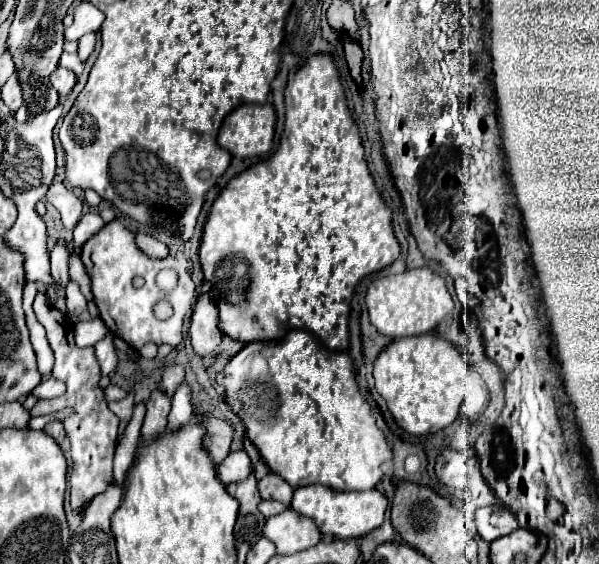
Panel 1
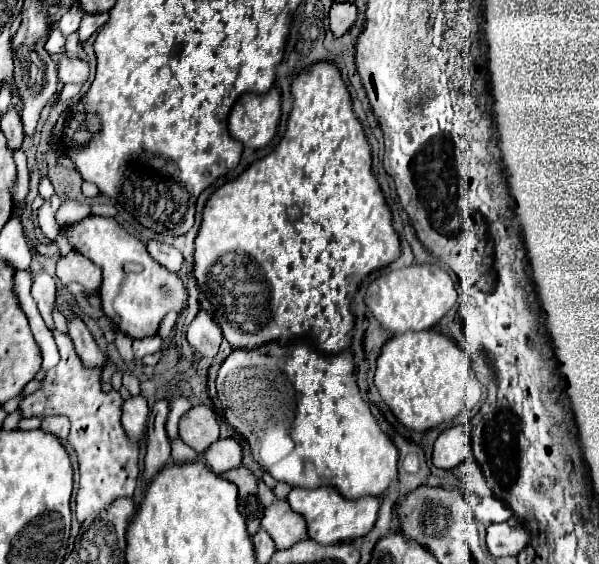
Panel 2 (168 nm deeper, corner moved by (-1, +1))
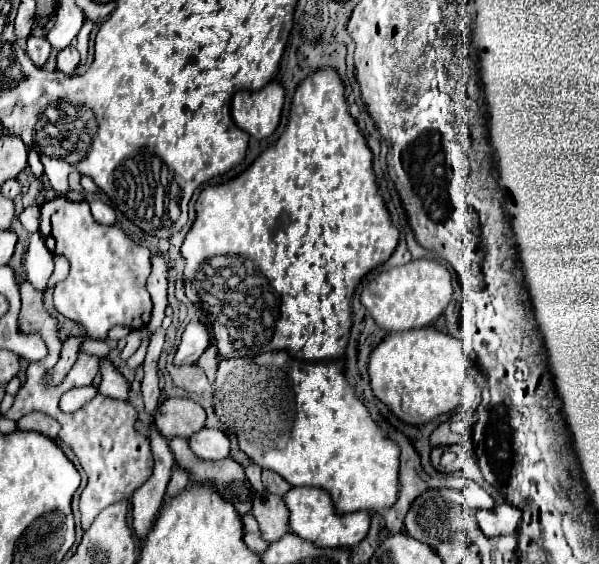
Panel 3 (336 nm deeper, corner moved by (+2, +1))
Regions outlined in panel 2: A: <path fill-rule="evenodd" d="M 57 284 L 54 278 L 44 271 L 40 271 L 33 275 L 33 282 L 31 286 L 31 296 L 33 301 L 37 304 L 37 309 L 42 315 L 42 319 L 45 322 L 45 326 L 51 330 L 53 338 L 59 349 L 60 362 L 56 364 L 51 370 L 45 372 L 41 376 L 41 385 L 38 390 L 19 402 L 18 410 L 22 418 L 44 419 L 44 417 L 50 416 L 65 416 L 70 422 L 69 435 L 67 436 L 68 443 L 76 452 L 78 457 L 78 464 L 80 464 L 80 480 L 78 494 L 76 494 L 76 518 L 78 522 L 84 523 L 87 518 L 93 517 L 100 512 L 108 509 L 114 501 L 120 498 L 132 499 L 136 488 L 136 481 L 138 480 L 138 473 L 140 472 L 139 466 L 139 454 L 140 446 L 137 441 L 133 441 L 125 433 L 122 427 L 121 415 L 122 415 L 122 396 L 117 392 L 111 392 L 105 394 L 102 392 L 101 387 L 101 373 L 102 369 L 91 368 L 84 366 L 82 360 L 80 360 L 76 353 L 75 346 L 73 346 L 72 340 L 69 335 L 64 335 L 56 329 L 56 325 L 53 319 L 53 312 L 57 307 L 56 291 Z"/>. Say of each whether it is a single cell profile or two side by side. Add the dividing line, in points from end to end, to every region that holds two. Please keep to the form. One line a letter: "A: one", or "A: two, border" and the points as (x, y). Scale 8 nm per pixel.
A: one

